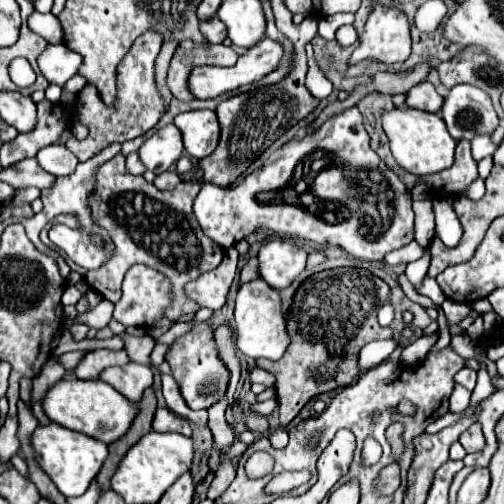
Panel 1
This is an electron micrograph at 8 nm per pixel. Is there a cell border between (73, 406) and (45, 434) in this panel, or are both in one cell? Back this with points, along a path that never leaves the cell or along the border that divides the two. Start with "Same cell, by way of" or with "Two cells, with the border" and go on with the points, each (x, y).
Two cells, with the border (51, 422), (97, 439)

